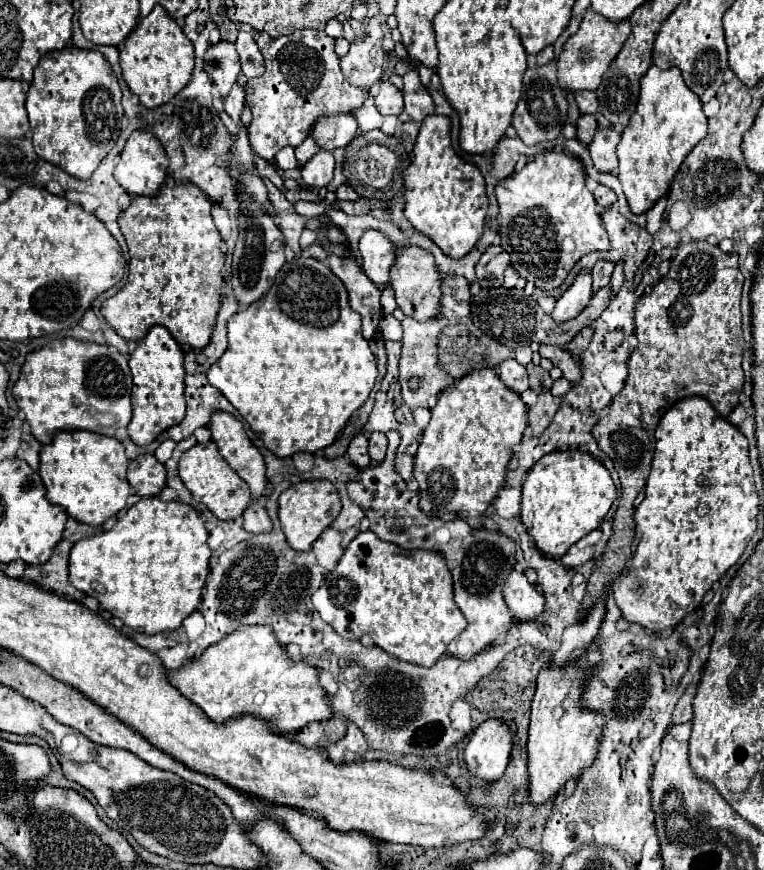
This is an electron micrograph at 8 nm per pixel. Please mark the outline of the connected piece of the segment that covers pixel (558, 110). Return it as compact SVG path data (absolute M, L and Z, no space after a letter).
M572 18L570 24L566 26L566 30L560 34L560 38L554 42L554 54L556 54L554 60L544 64L544 66L532 66L524 74L522 96L520 96L516 114L512 118L512 126L516 128L516 132L524 140L524 144L528 144L528 146L534 146L534 144L544 142L544 140L554 140L566 124L568 100L566 100L566 94L560 88L558 78L556 78L556 62L558 62L558 54L562 52L564 42L570 38L570 34L574 34L578 30L578 26L580 26L580 18Z

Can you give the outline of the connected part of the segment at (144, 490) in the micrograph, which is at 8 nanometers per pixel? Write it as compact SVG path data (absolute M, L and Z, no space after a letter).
M140 454L128 464L128 482L138 496L156 496L166 484L166 468L154 454Z

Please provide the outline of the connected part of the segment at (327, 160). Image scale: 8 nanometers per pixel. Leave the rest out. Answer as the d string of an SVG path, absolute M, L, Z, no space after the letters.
M326 150L318 152L302 166L302 184L308 188L318 190L322 186L328 186L332 176L334 176L334 156Z

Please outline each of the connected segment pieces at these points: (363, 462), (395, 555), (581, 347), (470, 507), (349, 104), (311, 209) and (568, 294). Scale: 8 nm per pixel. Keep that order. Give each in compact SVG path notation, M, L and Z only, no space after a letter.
M356 434L348 446L348 456L352 460L354 466L358 468L366 468L370 464L368 458L368 438L364 434Z
M366 530L348 544L338 566L326 576L322 588L314 592L312 604L320 612L322 620L328 622L340 636L358 640L366 634L374 640L376 646L398 660L418 666L432 666L438 658L444 656L446 646L468 624L460 608L454 604L452 594L452 576L438 552L414 550L410 554L404 554L400 546L384 542L374 532Z
M584 328L584 330L580 330L580 332L568 342L566 350L568 350L572 356L578 356L580 352L584 352L584 350L588 348L588 344L590 344L590 340L592 340L592 334L594 334L592 328Z
M482 368L458 378L448 390L438 396L432 408L432 420L426 426L418 452L414 456L414 478L420 484L420 508L434 518L454 520L462 518L472 526L482 526L482 514L504 486L506 466L512 458L514 446L520 444L526 430L526 404L512 388L498 378L494 368Z
M298 30L282 38L258 34L256 44L264 54L266 72L262 78L244 84L246 106L254 114L248 136L256 156L272 162L280 148L300 146L316 118L352 114L364 104L364 90L346 82L340 70L340 58L334 52L336 42L324 30Z
M328 192L325 196L324 202L313 203L307 201L298 201L294 204L294 208L299 215L305 218L318 217L327 211L328 206L334 200L334 192Z
M582 268L576 274L572 286L558 298L552 318L558 322L566 322L566 320L574 318L578 312L582 312L586 308L590 298L592 298L592 276L590 276L588 268Z

